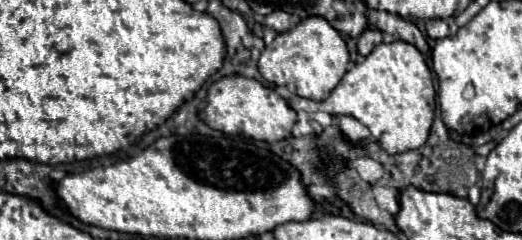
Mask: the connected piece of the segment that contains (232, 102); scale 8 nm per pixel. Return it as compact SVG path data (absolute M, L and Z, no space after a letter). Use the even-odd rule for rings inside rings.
M225 76L213 82L209 88L209 106L201 110L199 116L213 130L223 134L239 134L265 142L279 142L289 138L293 124L297 122L297 114L293 108L289 108L285 98L281 98L273 88L245 76Z

